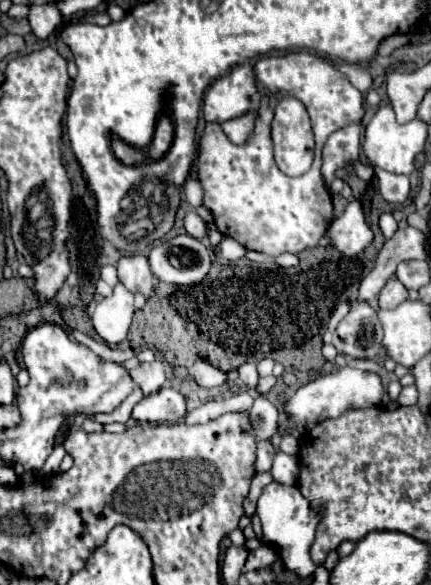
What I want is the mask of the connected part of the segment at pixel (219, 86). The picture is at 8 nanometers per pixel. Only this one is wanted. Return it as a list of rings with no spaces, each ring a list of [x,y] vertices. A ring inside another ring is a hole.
[[[239,64],[215,80],[203,96],[203,116],[207,122],[225,122],[259,108],[259,92],[251,64]]]

